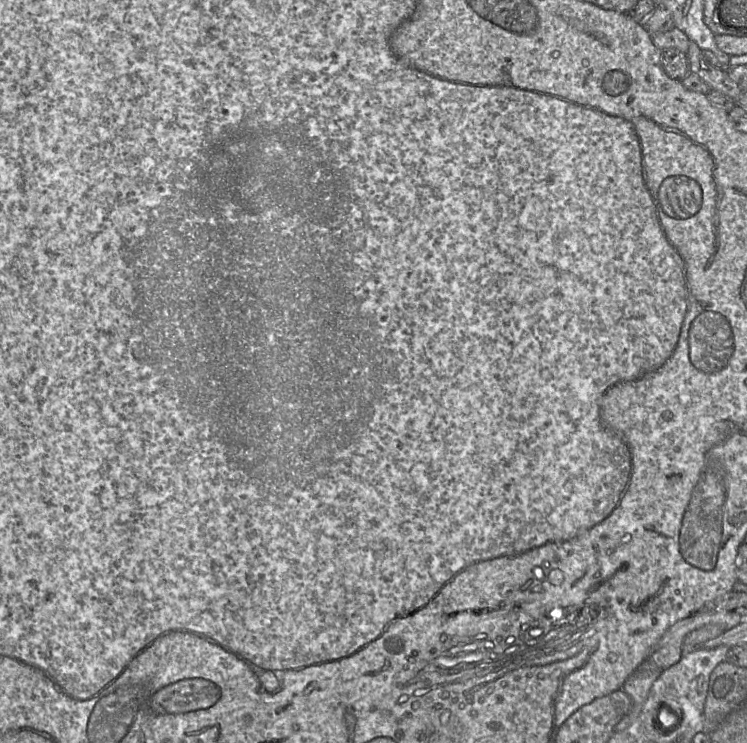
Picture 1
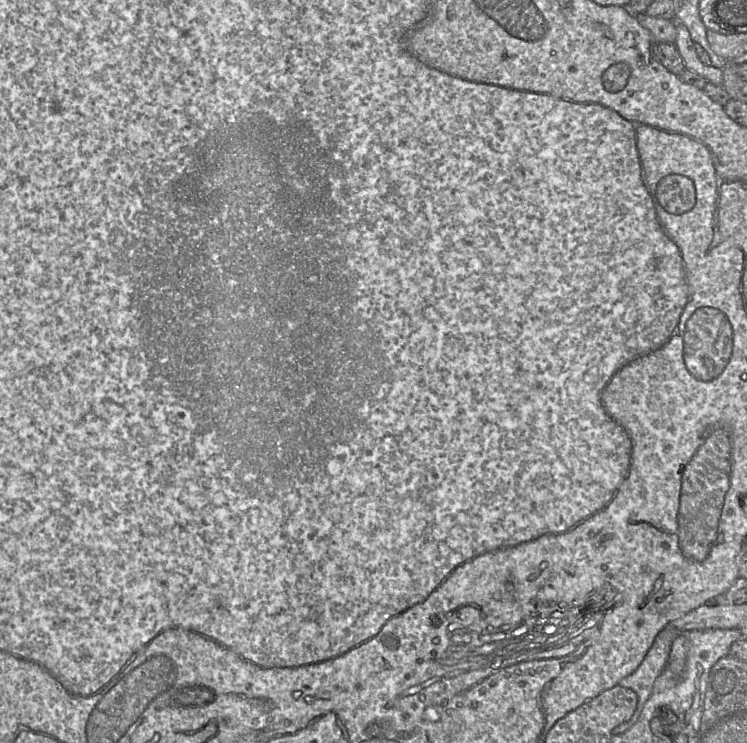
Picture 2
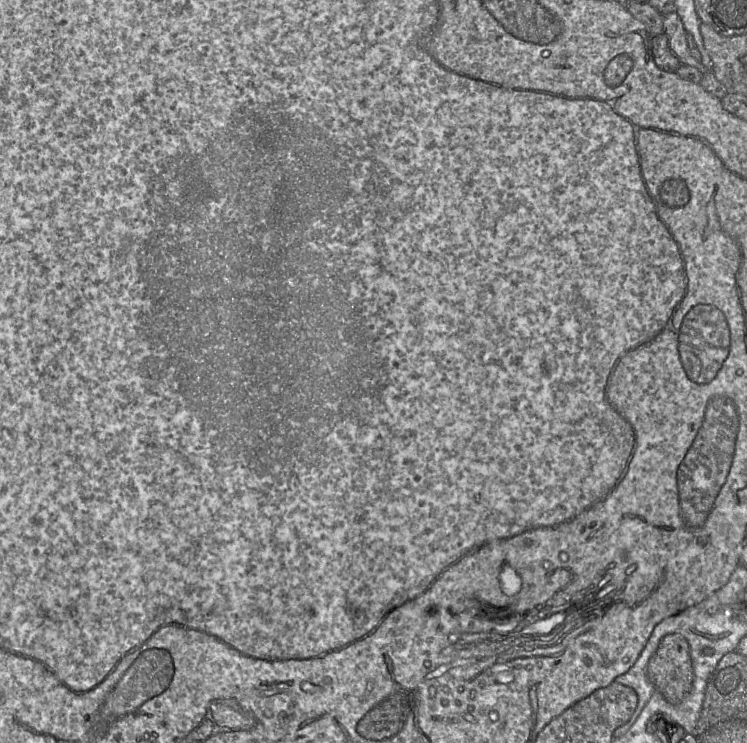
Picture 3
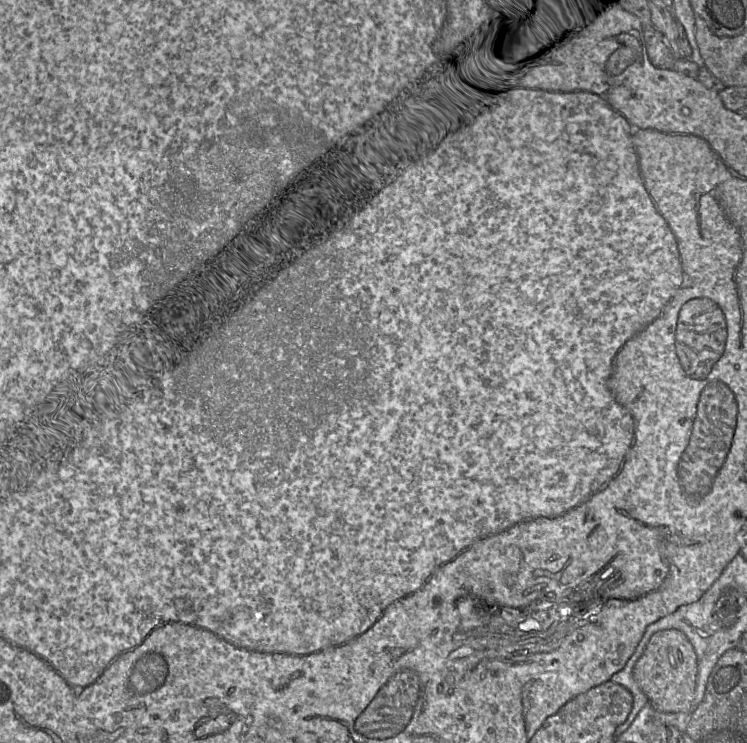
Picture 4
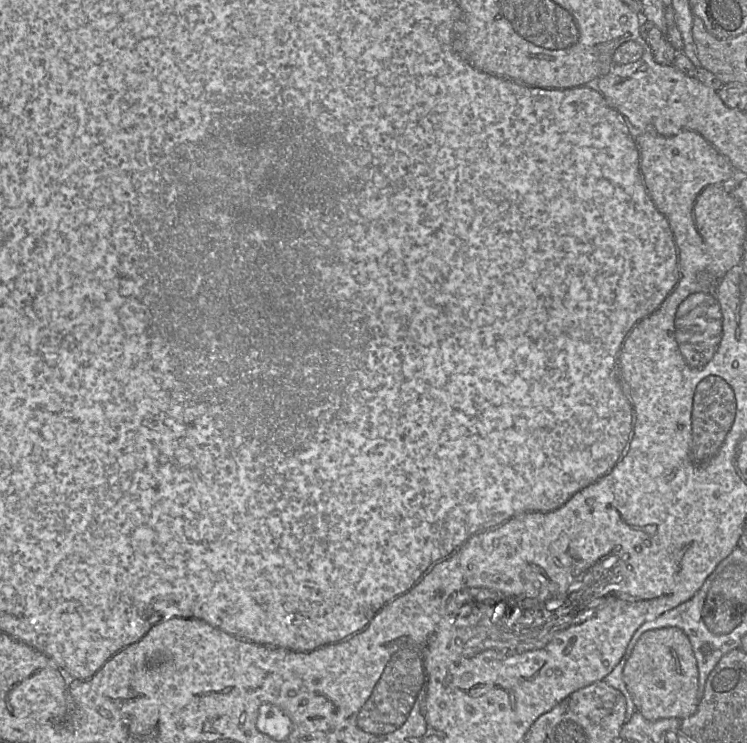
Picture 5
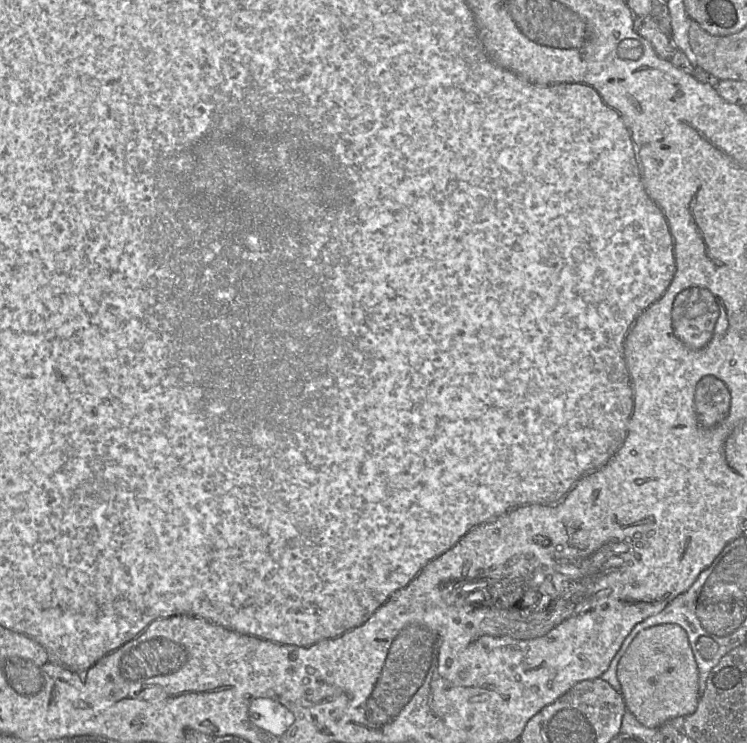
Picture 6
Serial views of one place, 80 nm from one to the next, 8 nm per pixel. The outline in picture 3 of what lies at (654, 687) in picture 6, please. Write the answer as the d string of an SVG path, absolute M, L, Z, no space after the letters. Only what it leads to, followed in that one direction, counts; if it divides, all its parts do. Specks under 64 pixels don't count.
M680 634L662 638L647 665L647 676L664 698L678 705L689 694L694 678L690 648Z

